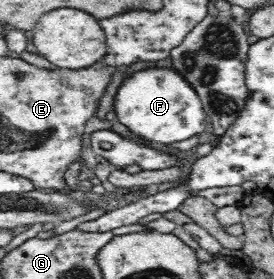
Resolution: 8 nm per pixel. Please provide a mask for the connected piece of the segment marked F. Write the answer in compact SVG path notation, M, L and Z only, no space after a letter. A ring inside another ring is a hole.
M153 66L134 71L118 85L113 97L114 113L128 131L146 141L146 145L161 147L201 135L206 131L206 112L192 84L172 67Z

